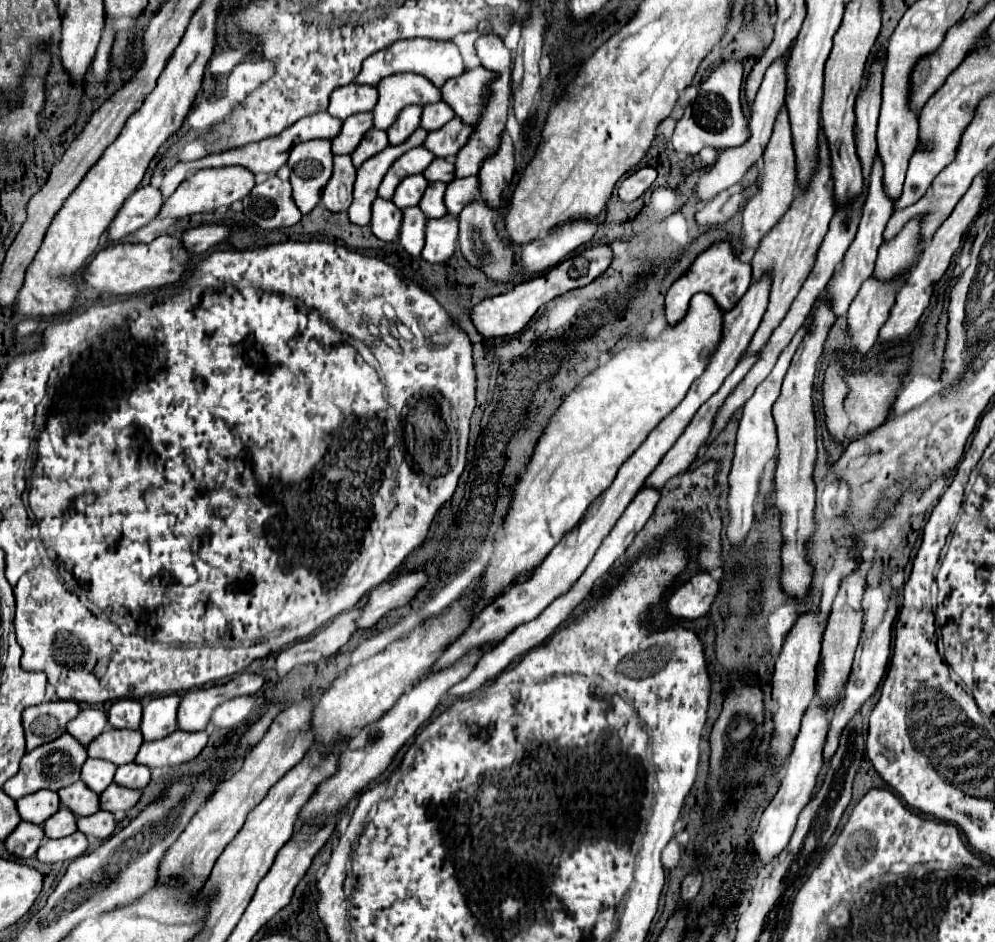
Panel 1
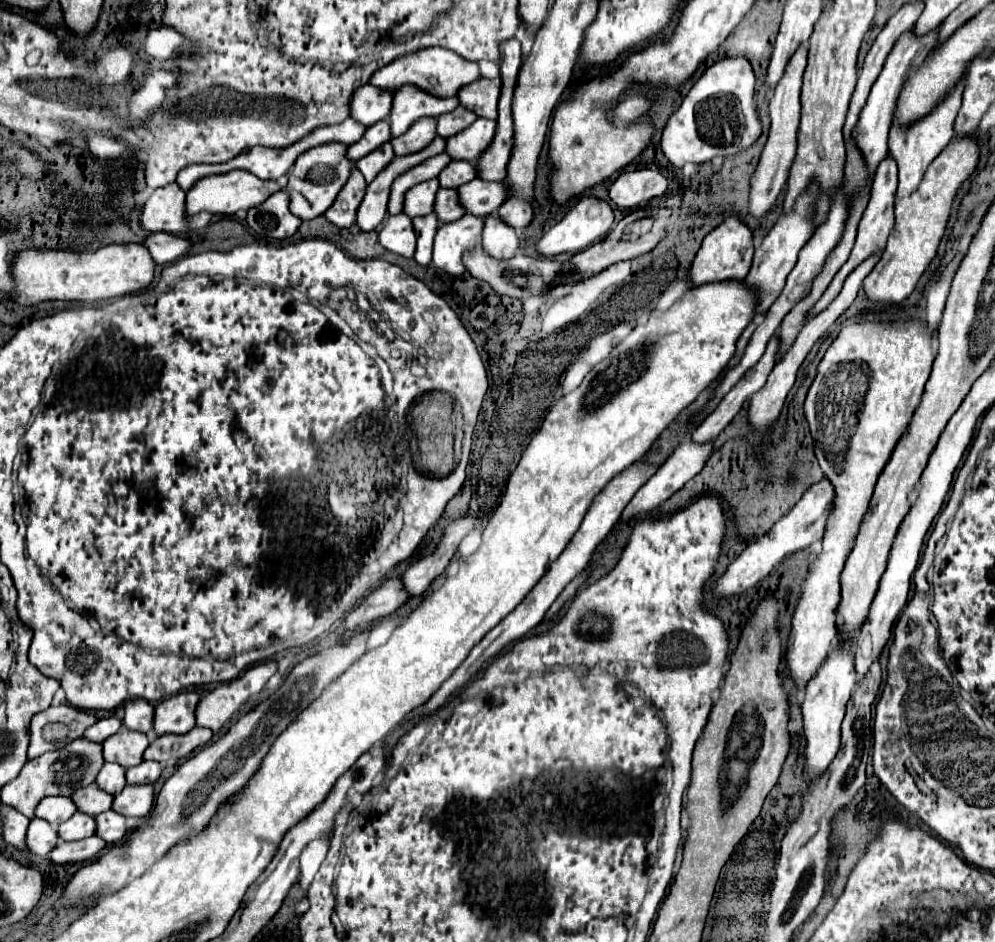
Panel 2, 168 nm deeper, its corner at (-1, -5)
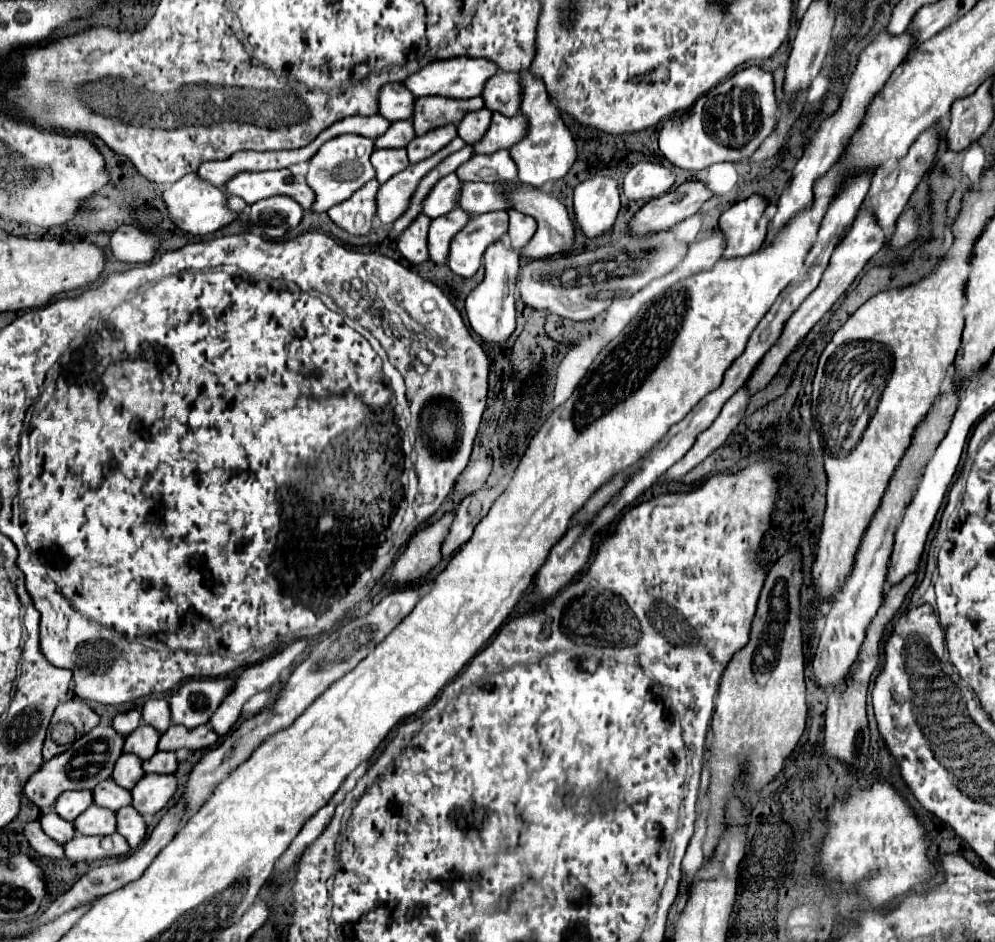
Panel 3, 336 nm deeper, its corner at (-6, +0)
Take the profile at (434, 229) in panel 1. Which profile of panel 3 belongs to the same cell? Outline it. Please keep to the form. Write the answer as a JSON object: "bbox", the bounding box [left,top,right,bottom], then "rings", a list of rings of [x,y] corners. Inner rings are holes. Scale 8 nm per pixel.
{"bbox":[448,213,508,277],"rings":[[[484,213],[470,217],[468,225],[452,239],[448,253],[448,267],[460,277],[472,277],[480,265],[486,247],[500,241],[508,231],[508,213]]]}

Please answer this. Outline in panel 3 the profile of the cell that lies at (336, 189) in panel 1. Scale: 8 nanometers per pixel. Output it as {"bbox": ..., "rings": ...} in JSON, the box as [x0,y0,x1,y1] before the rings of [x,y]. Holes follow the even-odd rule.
{"bbox":[328,179,378,235],"rings":[[[372,179],[364,189],[358,189],[348,201],[328,209],[330,219],[346,229],[350,235],[366,235],[372,229],[372,219],[376,213],[376,191],[378,191],[378,181]]]}

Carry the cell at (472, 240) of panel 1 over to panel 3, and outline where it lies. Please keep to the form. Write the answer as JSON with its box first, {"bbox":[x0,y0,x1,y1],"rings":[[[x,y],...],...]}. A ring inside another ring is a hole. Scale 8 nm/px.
{"bbox":[516,231,686,321],"rings":[[[662,231],[644,239],[624,239],[618,245],[606,245],[578,255],[530,259],[520,269],[516,279],[516,293],[526,305],[538,311],[556,313],[574,321],[592,319],[606,311],[614,297],[632,295],[652,279],[670,273],[684,259],[686,249],[686,243],[672,239],[672,231]],[[650,245],[654,251],[648,253],[646,249]]]}

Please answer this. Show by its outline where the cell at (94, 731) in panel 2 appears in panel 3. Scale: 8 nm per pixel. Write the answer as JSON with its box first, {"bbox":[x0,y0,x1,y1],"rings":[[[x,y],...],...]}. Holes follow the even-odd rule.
{"bbox":[112,709,140,737],"rings":[[[132,709],[132,711],[126,711],[126,713],[118,713],[114,719],[112,719],[112,727],[122,735],[126,737],[128,733],[132,733],[138,725],[140,725],[140,711],[138,709]]]}

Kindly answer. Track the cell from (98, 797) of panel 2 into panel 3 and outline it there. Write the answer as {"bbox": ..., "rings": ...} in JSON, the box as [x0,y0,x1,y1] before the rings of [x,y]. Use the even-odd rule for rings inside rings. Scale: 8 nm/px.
{"bbox":[92,779,132,811],"rings":[[[112,779],[100,781],[100,785],[96,785],[96,789],[92,789],[92,795],[94,795],[96,805],[112,809],[112,811],[118,811],[120,807],[126,807],[126,805],[132,803],[130,791],[122,789]]]}

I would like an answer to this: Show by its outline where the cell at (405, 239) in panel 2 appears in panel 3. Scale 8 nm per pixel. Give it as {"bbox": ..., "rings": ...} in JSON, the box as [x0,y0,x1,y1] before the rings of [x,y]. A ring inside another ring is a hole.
{"bbox":[398,215,430,265],"rings":[[[418,215],[410,227],[398,237],[398,249],[400,253],[414,265],[424,263],[428,259],[428,225],[430,225],[430,217],[426,215]]]}

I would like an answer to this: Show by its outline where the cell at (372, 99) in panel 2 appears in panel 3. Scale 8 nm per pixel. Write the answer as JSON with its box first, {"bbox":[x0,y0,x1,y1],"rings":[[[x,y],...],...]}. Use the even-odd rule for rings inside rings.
{"bbox":[378,83,414,121],"rings":[[[386,83],[378,93],[378,113],[388,121],[410,119],[414,95],[402,83]]]}

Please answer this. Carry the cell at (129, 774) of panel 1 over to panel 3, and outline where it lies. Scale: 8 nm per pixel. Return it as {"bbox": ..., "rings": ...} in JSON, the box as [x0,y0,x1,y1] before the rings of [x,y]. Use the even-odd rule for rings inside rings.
{"bbox":[142,751,178,773],"rings":[[[172,751],[154,753],[150,759],[142,761],[144,773],[174,773],[176,767],[178,767],[178,761],[176,761],[176,755]]]}

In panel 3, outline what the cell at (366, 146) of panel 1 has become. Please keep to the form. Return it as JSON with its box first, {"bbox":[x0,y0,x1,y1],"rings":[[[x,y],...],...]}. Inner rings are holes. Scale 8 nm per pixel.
{"bbox":[372,149,410,183],"rings":[[[376,149],[372,153],[372,165],[376,169],[376,181],[386,183],[392,175],[410,165],[406,149]]]}

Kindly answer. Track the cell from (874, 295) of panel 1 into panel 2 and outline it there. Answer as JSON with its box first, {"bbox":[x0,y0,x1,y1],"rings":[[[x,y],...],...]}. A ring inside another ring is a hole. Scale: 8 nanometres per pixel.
{"bbox":[865,136,979,302],"rings":[[[957,136],[949,146],[933,160],[929,170],[925,172],[919,188],[903,198],[903,202],[895,204],[895,226],[889,234],[887,248],[883,250],[879,262],[865,278],[865,292],[871,300],[881,302],[899,302],[905,300],[929,262],[937,254],[937,246],[945,234],[947,218],[951,210],[953,196],[957,194],[963,180],[967,180],[979,162],[979,146],[973,138]]]}

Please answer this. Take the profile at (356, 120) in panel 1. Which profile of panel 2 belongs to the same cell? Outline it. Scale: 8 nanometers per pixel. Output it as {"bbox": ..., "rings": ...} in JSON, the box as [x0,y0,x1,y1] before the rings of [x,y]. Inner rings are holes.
{"bbox":[347,120,391,160],"rings":[[[383,120],[383,122],[377,122],[375,126],[369,126],[367,134],[355,146],[349,146],[347,156],[351,160],[359,160],[387,142],[391,142],[391,126],[387,120]]]}

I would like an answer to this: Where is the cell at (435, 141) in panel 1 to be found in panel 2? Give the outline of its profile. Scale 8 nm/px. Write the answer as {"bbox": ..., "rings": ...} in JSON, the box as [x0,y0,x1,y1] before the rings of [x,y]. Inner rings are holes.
{"bbox":[447,118,497,162],"rings":[[[477,118],[473,126],[467,130],[459,132],[455,138],[447,138],[447,154],[451,154],[453,160],[467,160],[467,162],[477,162],[487,150],[487,146],[493,142],[497,130],[495,120],[487,118]]]}

